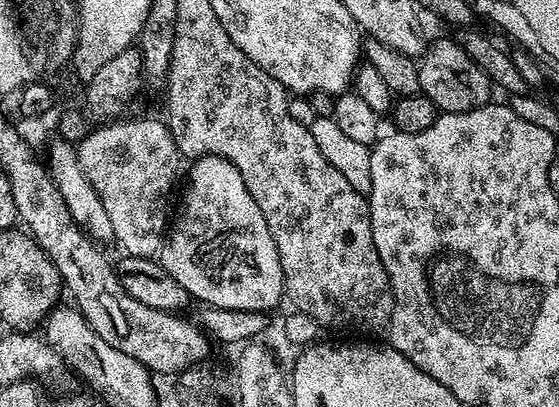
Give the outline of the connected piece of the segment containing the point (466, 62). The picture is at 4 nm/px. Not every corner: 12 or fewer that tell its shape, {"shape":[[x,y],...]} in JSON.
{"shape":[[458,40],[418,58],[419,88],[439,111],[492,100],[491,80]]}

